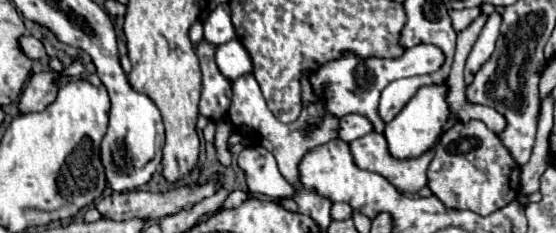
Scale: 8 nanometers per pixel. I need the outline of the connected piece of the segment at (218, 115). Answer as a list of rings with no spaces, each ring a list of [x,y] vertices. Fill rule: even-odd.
[[[204,39],[196,45],[196,55],[200,59],[202,90],[200,96],[200,115],[210,121],[222,121],[228,113],[232,99],[232,83],[220,75],[220,69],[214,61],[216,45],[206,43]]]

